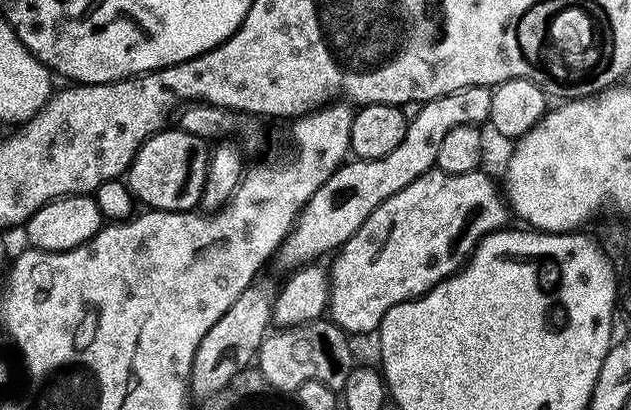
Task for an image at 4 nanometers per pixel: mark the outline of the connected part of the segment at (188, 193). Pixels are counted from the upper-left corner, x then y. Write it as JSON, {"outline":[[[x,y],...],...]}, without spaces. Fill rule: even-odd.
{"outline":[[[164,129],[149,137],[137,157],[129,165],[125,176],[132,196],[153,211],[194,211],[202,201],[206,175],[209,173],[212,148],[202,135],[185,133],[178,129]]]}

